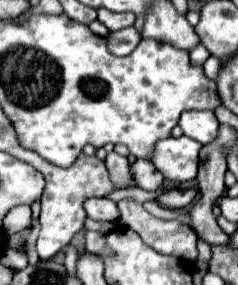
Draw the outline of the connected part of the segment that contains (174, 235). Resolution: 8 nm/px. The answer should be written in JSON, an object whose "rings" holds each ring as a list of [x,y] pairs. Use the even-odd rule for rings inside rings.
{"rings":[[[132,199],[120,201],[117,206],[120,212],[120,224],[138,232],[148,246],[152,246],[160,254],[172,254],[188,262],[196,262],[198,236],[190,226],[180,224],[176,220],[166,222],[154,218],[142,208],[142,204]]]}

